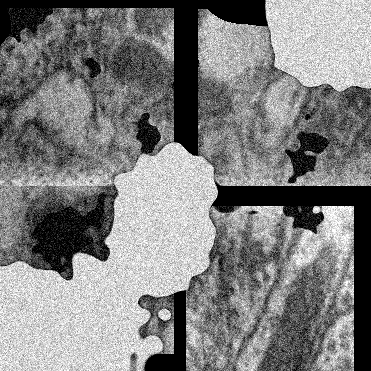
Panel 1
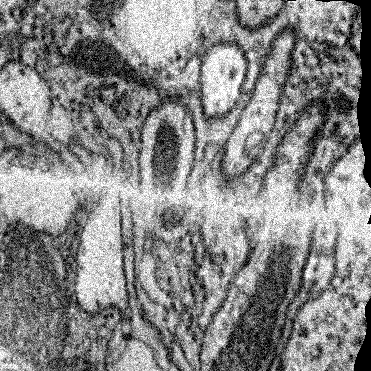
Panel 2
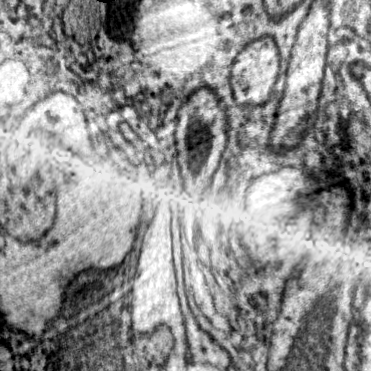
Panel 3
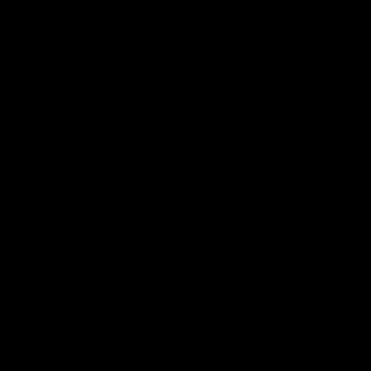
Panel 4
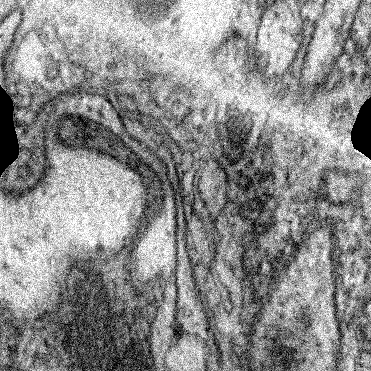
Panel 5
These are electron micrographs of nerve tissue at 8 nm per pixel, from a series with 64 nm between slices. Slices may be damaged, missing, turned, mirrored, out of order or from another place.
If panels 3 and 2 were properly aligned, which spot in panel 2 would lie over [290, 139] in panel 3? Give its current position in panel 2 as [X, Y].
[250, 142]

